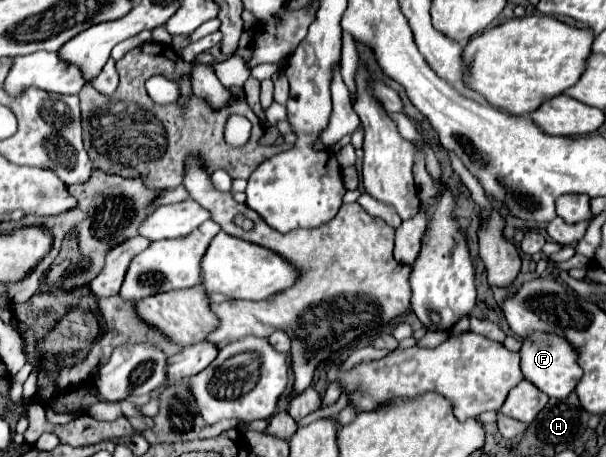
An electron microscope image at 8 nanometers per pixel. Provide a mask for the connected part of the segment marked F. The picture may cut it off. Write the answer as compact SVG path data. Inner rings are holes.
M548 333L536 335L536 337L522 343L520 357L522 357L524 377L530 383L534 383L548 397L564 399L574 391L574 387L580 381L580 367L576 363L576 351L572 351L570 343L566 343L566 339L562 339L562 337L548 335Z

